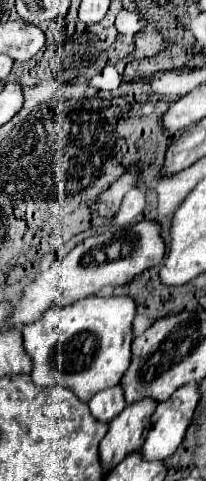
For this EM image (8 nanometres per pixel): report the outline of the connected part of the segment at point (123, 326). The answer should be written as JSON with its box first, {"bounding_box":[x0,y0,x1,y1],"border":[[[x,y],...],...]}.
{"bounding_box":[21,296,135,402],"border":[[[87,296],[69,306],[45,310],[37,322],[21,330],[25,350],[33,358],[33,382],[39,386],[69,386],[83,402],[89,402],[97,390],[115,386],[129,368],[135,314],[131,296]]]}

